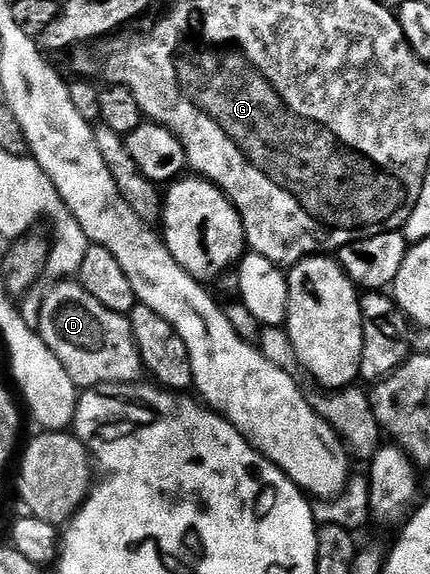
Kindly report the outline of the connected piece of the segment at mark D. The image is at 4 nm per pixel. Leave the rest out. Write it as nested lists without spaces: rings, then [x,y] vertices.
[[[59,279],[39,302],[37,332],[40,339],[61,359],[61,367],[69,371],[69,379],[80,390],[86,391],[96,385],[129,385],[144,376],[143,360],[133,339],[130,316],[101,307],[89,291],[75,279]]]

